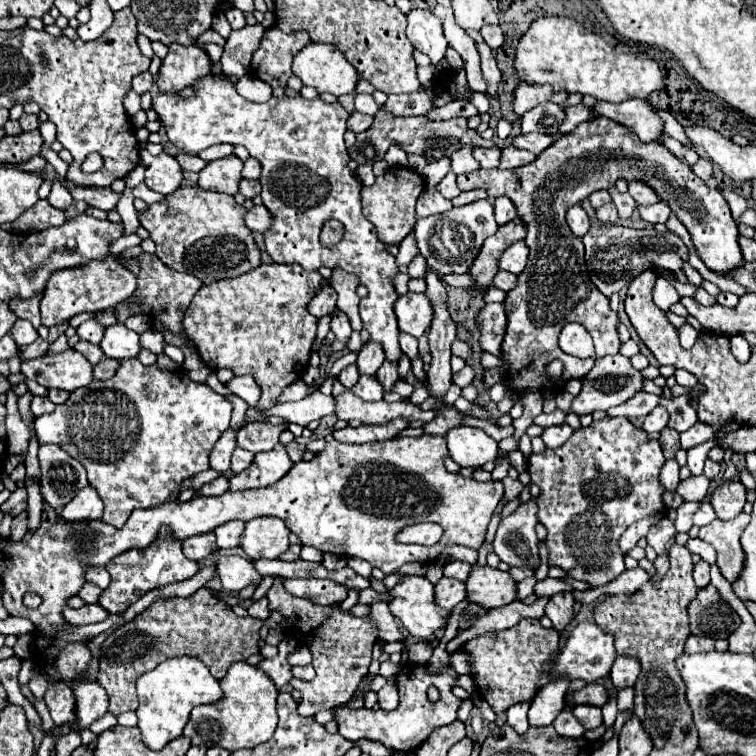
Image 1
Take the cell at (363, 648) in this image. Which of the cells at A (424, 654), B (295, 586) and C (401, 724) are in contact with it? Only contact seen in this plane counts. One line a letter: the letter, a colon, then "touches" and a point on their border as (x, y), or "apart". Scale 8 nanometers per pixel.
A: apart
B: touches (302, 597)
C: touches (338, 705)

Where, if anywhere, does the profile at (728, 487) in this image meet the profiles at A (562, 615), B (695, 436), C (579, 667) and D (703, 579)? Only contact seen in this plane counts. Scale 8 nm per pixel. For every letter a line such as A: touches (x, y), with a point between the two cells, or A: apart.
A: apart
B: apart
C: apart
D: apart

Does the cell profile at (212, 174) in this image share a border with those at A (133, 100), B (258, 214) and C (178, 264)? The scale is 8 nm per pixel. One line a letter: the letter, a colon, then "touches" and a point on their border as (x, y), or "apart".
A: apart
B: apart
C: touches (213, 190)

